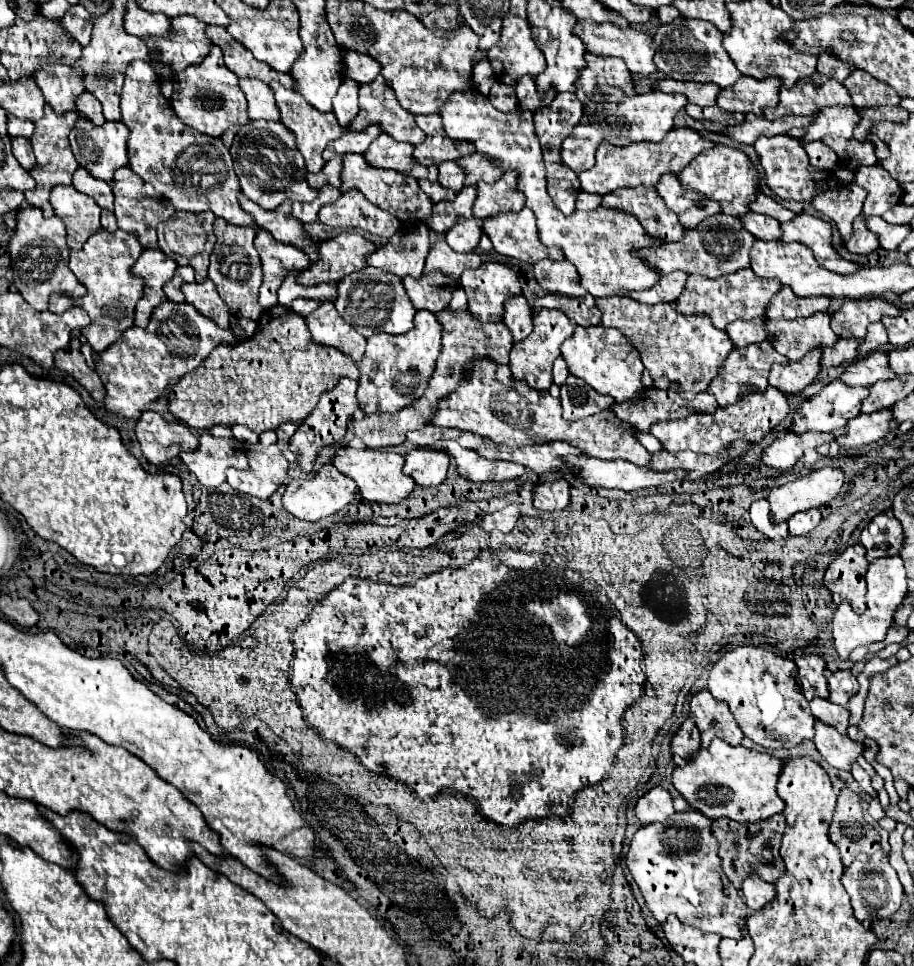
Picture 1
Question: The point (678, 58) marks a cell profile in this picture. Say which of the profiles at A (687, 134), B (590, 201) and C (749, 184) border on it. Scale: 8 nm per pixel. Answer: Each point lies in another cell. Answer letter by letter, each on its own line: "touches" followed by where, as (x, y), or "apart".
A: apart
B: apart
C: apart

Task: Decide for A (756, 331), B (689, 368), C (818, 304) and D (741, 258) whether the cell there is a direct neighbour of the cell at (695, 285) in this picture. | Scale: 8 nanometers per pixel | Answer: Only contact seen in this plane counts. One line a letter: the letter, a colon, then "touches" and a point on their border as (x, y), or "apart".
A: touches (743, 319)
B: touches (698, 314)
C: touches (771, 299)
D: touches (719, 275)

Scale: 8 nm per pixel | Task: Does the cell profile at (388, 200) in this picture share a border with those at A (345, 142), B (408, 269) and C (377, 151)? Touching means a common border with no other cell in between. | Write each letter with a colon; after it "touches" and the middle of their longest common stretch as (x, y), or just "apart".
A: touches (352, 153)
B: touches (413, 223)
C: touches (388, 169)

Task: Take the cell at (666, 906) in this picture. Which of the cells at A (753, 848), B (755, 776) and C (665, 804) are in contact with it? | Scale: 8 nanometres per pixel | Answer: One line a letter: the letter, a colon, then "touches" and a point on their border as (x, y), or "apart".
A: touches (720, 858)
B: touches (701, 813)
C: touches (660, 821)

